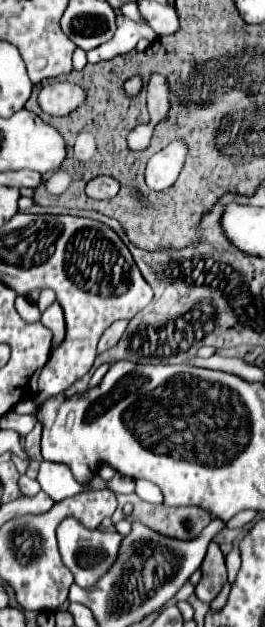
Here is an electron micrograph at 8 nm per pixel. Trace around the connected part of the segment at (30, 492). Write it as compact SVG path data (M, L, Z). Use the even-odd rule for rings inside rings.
M19 476L17 486L19 486L21 494L25 494L25 496L35 496L35 494L41 490L39 484L37 484L37 480L31 480L31 478L27 478L27 476Z

